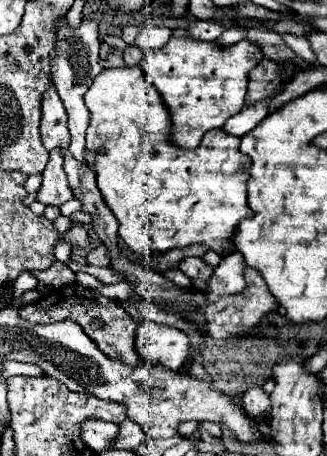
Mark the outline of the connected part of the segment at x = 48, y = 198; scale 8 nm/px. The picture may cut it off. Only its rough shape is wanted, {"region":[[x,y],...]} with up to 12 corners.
{"region":[[49,153],[37,201],[55,205],[73,197],[65,173],[63,157]]}

